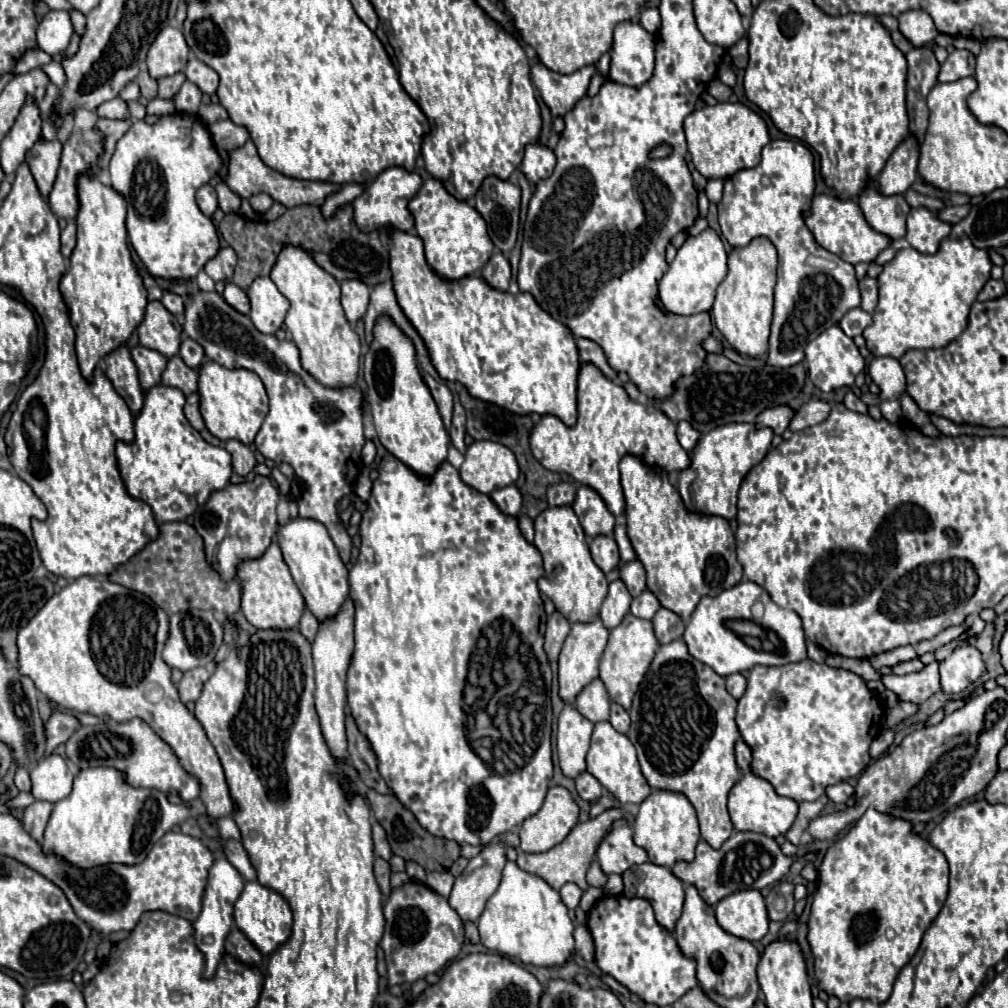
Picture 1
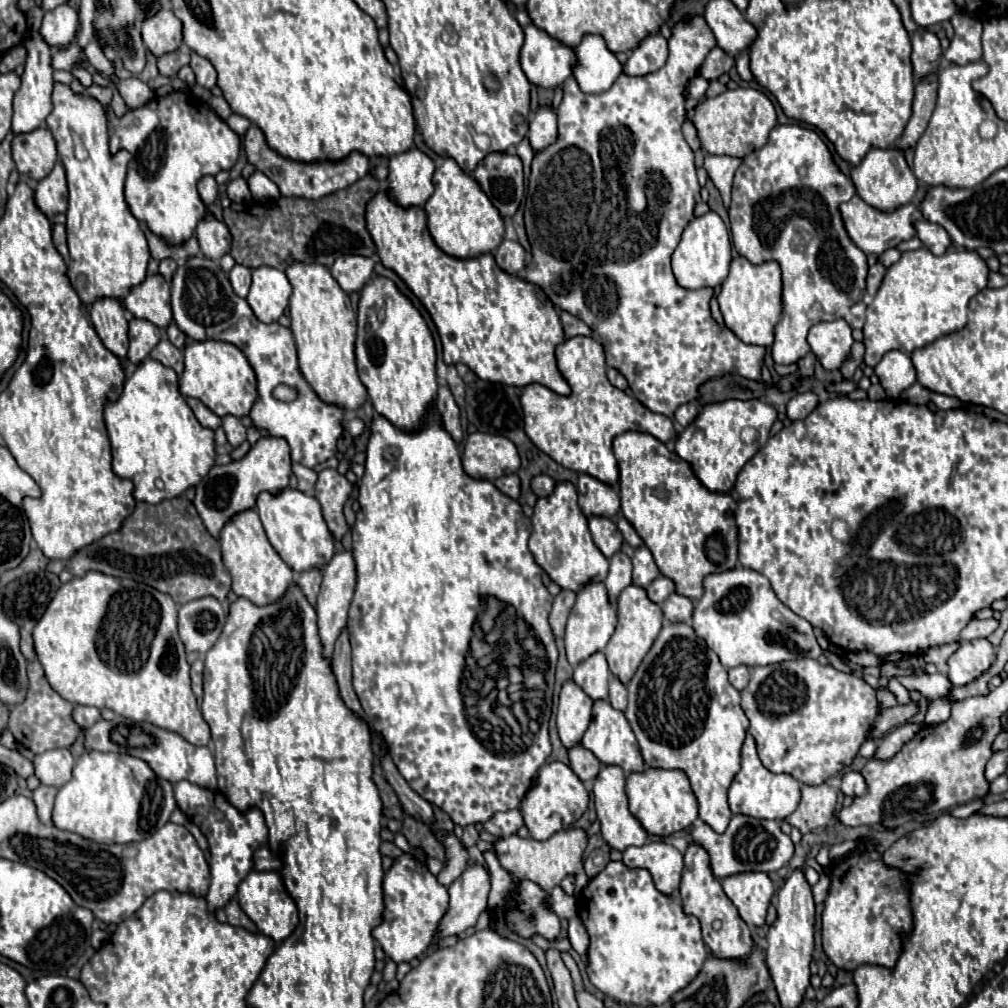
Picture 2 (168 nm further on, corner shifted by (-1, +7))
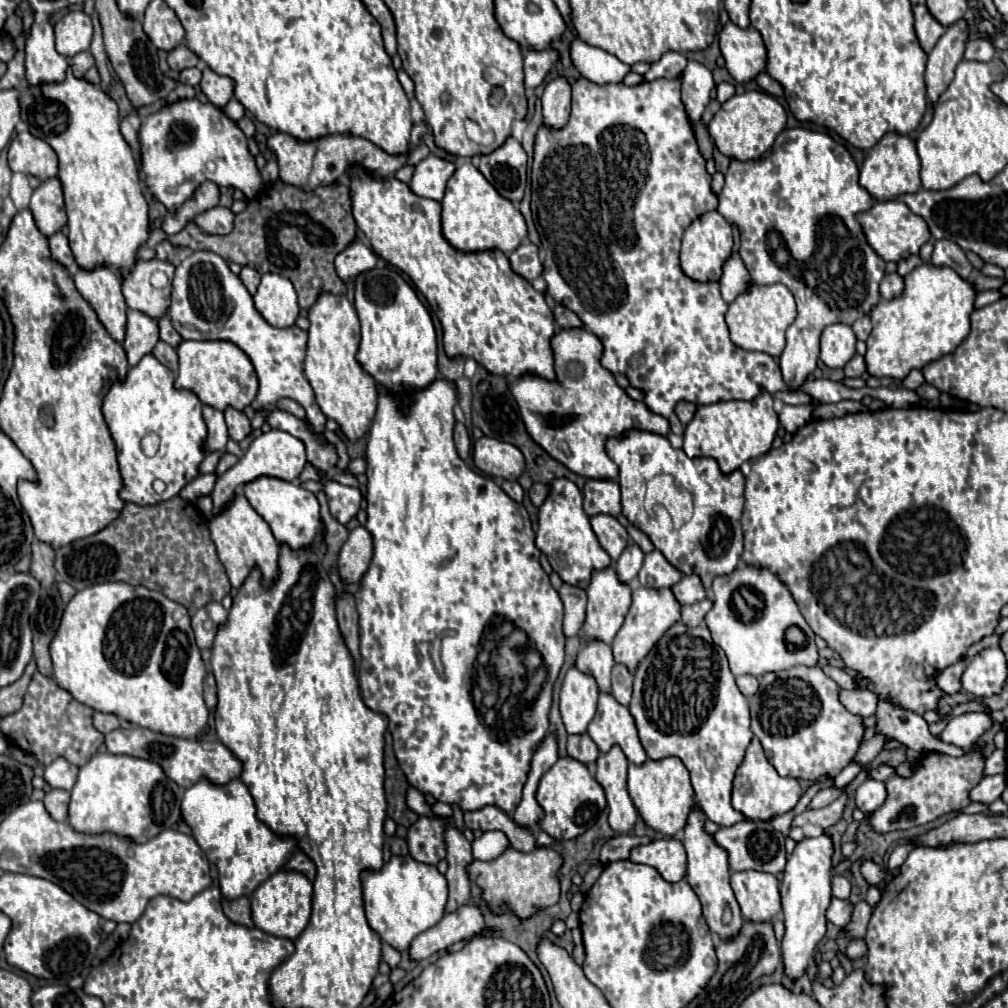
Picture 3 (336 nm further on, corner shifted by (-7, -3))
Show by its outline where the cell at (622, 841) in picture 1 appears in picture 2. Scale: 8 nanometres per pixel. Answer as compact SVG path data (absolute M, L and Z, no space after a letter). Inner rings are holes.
M601 765L601 771L597 773L597 779L593 779L593 795L595 795L595 809L597 819L601 823L601 833L609 847L625 851L631 845L645 845L647 843L647 831L641 827L641 823L631 815L627 807L627 795L625 795L625 773L617 765Z

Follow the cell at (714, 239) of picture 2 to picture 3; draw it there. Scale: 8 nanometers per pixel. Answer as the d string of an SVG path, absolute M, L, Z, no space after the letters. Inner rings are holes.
M705 213L697 217L685 231L681 245L681 269L683 273L697 283L715 283L723 275L723 265L731 257L733 251L733 231L731 225L717 213Z

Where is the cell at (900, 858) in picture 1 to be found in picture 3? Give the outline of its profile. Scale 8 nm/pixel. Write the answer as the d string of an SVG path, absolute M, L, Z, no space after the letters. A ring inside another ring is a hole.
M851 939L847 943L847 949L845 949L845 955L855 961L855 959L861 959L867 955L867 943L863 939Z

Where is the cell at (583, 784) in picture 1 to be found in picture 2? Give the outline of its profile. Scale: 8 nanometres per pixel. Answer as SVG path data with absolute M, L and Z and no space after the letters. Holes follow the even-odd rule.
M577 743L577 747L569 749L569 765L579 775L581 781L595 779L601 769L599 759L589 749L585 749L581 743Z

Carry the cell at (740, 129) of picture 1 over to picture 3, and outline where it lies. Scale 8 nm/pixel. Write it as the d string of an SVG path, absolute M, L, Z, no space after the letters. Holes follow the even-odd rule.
M745 91L741 95L733 95L721 105L709 123L709 135L715 147L729 159L751 161L771 149L775 137L785 129L785 123L785 109L771 95L763 91Z

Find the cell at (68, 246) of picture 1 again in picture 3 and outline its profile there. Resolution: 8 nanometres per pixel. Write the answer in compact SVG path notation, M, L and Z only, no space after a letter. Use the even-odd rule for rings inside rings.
M55 233L49 237L49 249L51 249L51 255L55 261L59 261L61 265L65 265L69 271L75 273L77 269L77 263L73 259L73 253L69 249L69 241L63 233Z

